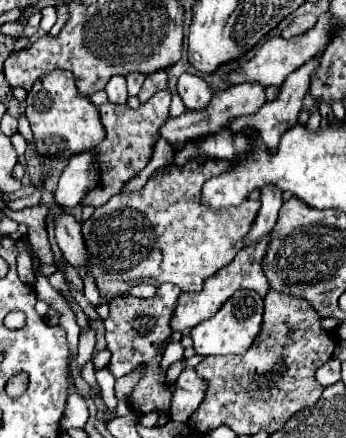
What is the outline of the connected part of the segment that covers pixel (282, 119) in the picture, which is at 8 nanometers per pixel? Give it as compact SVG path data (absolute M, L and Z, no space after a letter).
M313 58L289 74L281 86L279 96L273 102L265 102L253 116L233 120L229 124L229 130L239 130L243 122L255 122L255 126L259 126L259 132L265 136L267 146L277 146L279 134L283 134L283 130L287 130L287 126L295 124L299 118L303 96L309 92L311 74L319 68L319 60L321 58Z

